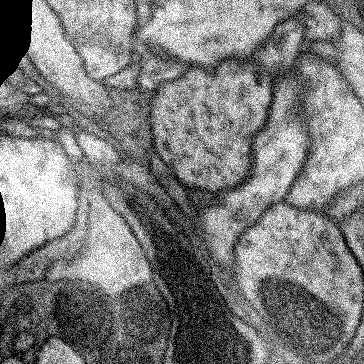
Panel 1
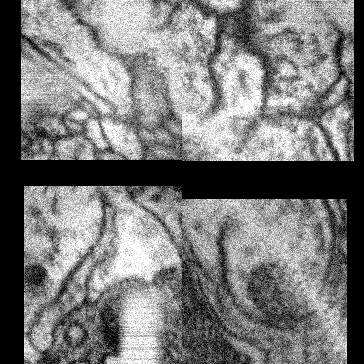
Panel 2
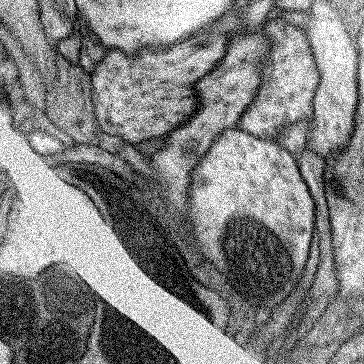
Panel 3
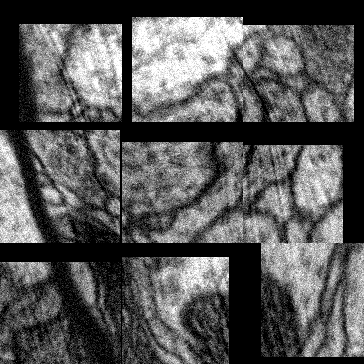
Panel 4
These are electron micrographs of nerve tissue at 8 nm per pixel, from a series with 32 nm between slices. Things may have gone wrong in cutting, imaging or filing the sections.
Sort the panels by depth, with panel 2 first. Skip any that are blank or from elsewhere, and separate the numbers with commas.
2, 1, 3, 4

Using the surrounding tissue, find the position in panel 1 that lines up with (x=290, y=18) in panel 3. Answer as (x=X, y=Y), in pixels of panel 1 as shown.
(x=322, y=49)

